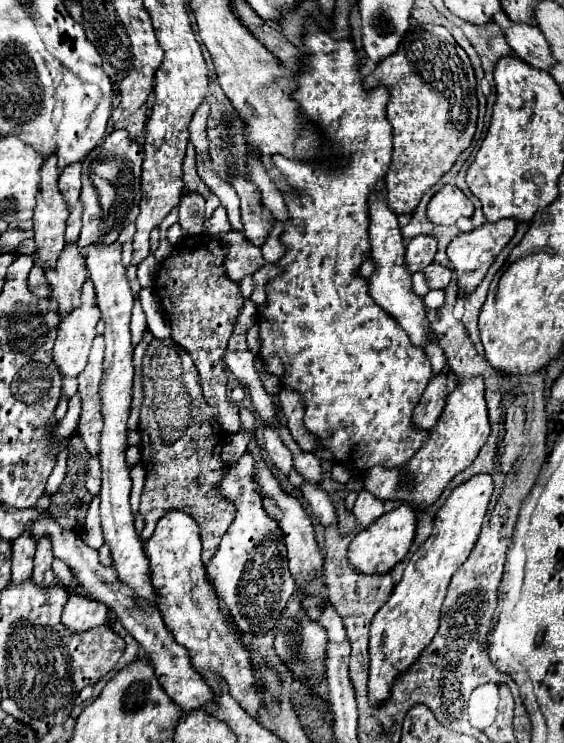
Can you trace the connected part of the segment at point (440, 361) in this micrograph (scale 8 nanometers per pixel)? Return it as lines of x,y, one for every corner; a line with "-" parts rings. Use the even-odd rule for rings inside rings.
434,339
430,345
426,345
424,353
428,355
428,359
430,359
430,363
432,363
434,373
440,373
440,371
444,369
444,365
446,365
446,357
444,357
442,347
436,343
436,339

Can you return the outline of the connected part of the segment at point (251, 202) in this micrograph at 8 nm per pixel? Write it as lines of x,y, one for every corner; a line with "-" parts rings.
234,177
232,185
240,197
240,215
242,215
244,235
254,245
260,247
270,231
272,217
268,217
268,211
260,205
260,193
256,185
252,185
248,179
242,179
242,177

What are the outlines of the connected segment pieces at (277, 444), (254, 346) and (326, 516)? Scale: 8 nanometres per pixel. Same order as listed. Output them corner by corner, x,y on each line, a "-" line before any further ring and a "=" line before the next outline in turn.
264,427
264,449
266,449
274,469
278,469
284,477
288,477
292,471
292,455
272,427
=
252,325
246,333
246,343
248,343
248,349
256,355
260,351
260,339
258,339
258,327
=
304,481
302,487
300,487
300,491
302,491
302,497
308,501
312,513
320,519
320,525
324,529
330,527
330,525
334,525
338,521
336,509
334,509
332,501
330,501
328,494
324,490
316,487
314,483
306,483

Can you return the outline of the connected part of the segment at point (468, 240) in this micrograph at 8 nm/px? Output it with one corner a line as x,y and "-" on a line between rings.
500,219
500,221
496,221
496,223
486,221
486,223
482,223
480,227
468,231
468,233
456,235
456,237
450,241
450,245
448,245
448,249
446,249
446,255
448,255
452,267
454,267
456,273
458,273
458,295
468,295
468,293
472,293
472,291
478,287
478,283
480,283
482,277
486,275
486,271
488,271
488,267
492,265
492,261
496,259
496,255
498,255
498,253
502,251
502,247
512,239
514,231
516,231
516,221
514,221
514,219

